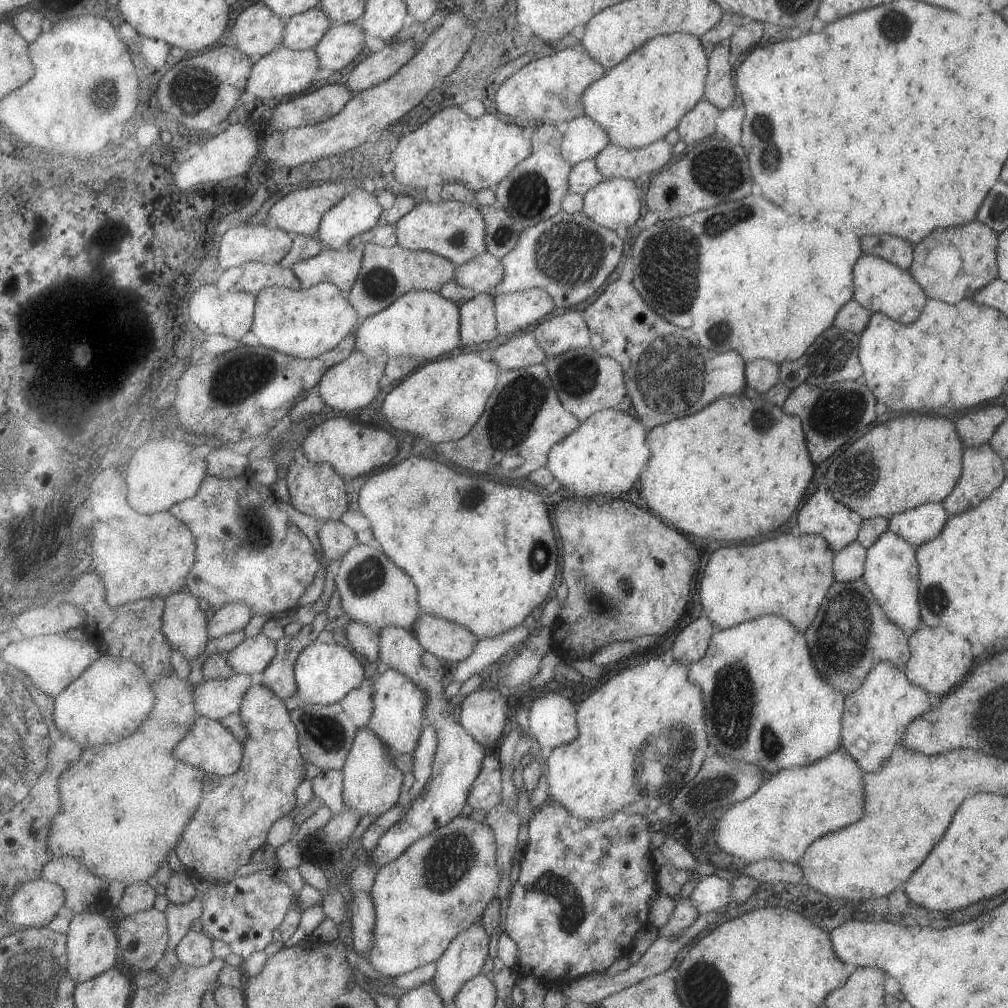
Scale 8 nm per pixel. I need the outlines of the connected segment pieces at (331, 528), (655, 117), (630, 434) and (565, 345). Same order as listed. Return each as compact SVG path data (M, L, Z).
M345 520L321 523L318 535L328 560L342 561L350 550L361 544L358 533Z
M688 33L655 36L590 84L584 96L586 115L605 129L613 145L625 149L648 147L676 129L680 119L704 98L708 63L708 53L698 37Z
M602 409L553 448L548 468L556 475L558 490L587 499L620 496L636 486L636 478L648 468L650 448L646 430L628 412Z
M564 312L536 325L534 335L550 359L564 355L572 349L590 347L592 330L584 312Z

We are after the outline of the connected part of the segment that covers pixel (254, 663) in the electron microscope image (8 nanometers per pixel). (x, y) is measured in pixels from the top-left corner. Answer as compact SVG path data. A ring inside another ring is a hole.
M261 633L257 637L248 637L229 653L228 664L236 673L262 677L262 673L274 662L279 644Z

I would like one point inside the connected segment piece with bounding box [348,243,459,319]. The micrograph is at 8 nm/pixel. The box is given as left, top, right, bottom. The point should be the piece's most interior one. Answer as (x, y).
(388, 273)

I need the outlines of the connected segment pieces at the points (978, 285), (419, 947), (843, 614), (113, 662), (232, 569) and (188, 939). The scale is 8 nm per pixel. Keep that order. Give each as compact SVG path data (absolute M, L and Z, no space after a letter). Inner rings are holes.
M977 218L962 226L938 228L913 245L910 272L928 298L953 305L962 299L972 299L981 288L998 278L998 246L998 233Z
M460 815L424 836L404 856L383 866L377 874L372 892L377 904L377 939L369 956L374 968L394 978L414 972L424 964L438 963L458 936L483 920L489 906L500 898L502 883L498 839L490 823Z
M863 577L850 583L835 581L828 589L826 598L818 609L818 614L814 617L804 636L818 674L838 691L843 692L845 698L863 684L875 664L888 661L904 671L911 657L908 635L886 616Z
M103 653L86 674L75 680L60 696L57 696L57 725L78 741L84 748L96 744L120 742L136 734L148 720L158 702L152 688L152 679L132 659L122 659L110 653Z
M208 476L201 491L192 500L176 504L172 512L190 526L198 540L198 564L190 573L188 584L194 596L206 599L213 606L211 613L232 603L244 603L254 614L276 619L281 612L297 609L300 598L312 587L322 566L314 542L302 528L291 524L288 514L280 509L273 487L261 483L260 488L254 488L248 476L233 479Z
M206 930L190 931L178 945L178 954L184 964L205 967L214 962L214 938Z

